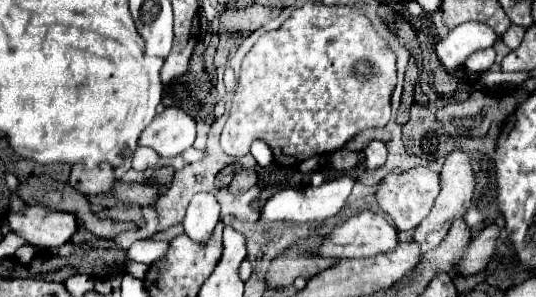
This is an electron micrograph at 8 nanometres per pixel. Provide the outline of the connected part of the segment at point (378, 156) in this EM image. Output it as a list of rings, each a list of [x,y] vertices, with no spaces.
[[[371,141],[365,149],[365,167],[367,171],[375,171],[383,167],[387,161],[387,145],[381,141]]]

